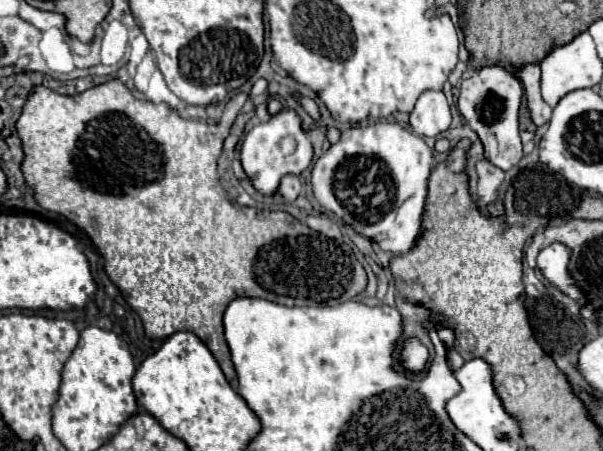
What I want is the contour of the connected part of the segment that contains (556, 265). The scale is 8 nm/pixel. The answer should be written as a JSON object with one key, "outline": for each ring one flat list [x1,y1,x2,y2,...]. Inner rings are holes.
{"outline":[[553,244,553,246,547,246,539,252,537,266,539,266,541,274,553,286,557,286,563,294,567,294,569,298,573,298,575,302,581,304,583,294,581,294,581,290,577,290,577,286,573,286,573,282,569,278,567,260,569,260,569,250,565,250,565,246,561,246,561,244]]}

